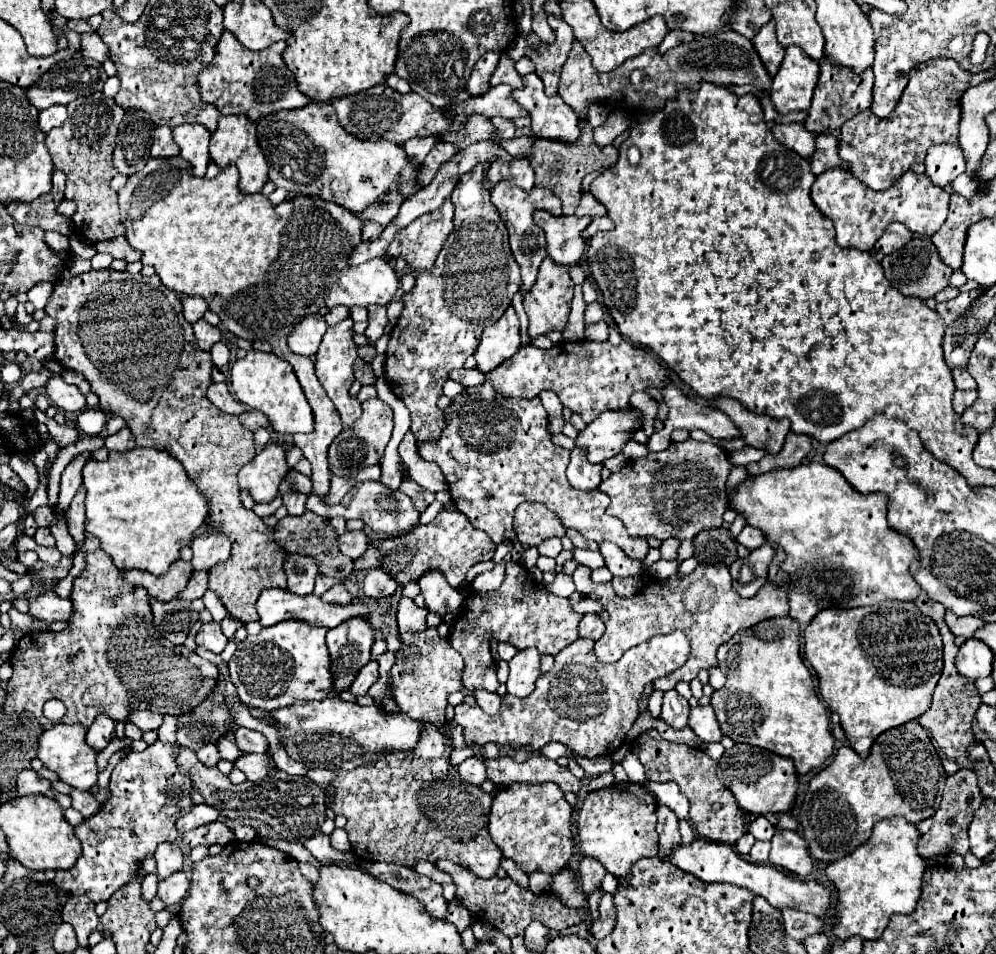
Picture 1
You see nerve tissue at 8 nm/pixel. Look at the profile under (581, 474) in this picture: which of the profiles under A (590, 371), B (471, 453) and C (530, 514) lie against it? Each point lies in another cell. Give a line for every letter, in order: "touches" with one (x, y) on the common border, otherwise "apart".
A: apart
B: touches (569, 481)
C: apart

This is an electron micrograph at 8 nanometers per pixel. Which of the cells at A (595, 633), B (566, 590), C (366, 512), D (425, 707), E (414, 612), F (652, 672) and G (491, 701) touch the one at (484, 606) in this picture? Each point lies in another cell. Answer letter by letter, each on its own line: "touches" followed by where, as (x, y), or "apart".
A: touches (577, 627)
B: touches (553, 593)
C: apart
D: touches (462, 659)
E: apart
F: touches (566, 647)
G: touches (485, 689)

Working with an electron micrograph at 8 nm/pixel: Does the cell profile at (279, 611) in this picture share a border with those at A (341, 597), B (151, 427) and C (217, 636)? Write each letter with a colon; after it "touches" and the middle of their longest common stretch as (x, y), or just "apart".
A: touches (334, 602)
B: touches (258, 596)
C: apart

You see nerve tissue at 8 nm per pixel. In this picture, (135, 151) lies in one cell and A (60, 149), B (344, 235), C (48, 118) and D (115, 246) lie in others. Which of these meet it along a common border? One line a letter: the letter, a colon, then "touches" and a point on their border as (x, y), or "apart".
A: touches (115, 144)
B: touches (141, 169)
C: apart
D: apart

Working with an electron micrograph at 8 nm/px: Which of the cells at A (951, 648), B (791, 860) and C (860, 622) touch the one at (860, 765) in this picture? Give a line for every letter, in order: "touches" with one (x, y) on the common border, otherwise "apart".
A: touches (925, 729)
B: touches (807, 846)
C: touches (876, 738)

